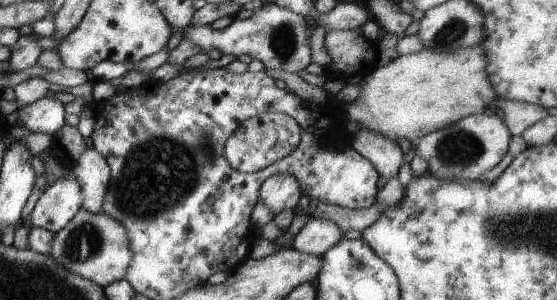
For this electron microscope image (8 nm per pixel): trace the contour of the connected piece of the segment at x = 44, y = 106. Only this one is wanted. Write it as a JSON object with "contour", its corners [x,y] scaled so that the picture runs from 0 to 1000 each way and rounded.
{"contour":[[[77,320],[34,363],[34,417],[54,443],[97,447],[115,410],[115,347],[95,323]]]}

